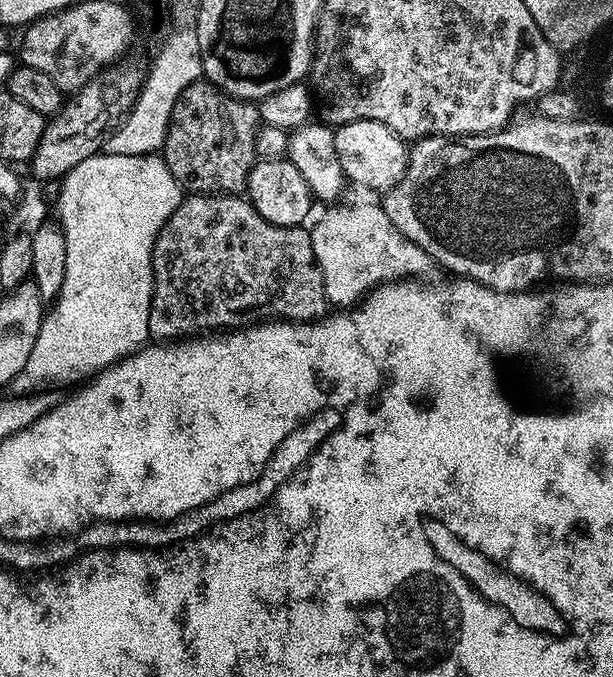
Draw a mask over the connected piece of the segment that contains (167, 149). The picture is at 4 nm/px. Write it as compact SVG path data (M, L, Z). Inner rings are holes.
M201 78L195 80L178 98L168 123L168 133L164 139L162 158L179 182L181 189L192 194L240 194L247 189L248 175L256 163L256 129L258 108L255 103L237 100L215 84Z

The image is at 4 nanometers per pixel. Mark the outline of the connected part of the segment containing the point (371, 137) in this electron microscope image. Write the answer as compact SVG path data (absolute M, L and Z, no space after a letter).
M355 120L339 125L335 134L334 146L338 150L338 162L351 183L353 180L364 188L373 188L377 194L383 194L404 177L410 148L398 133L390 130L390 126L373 120Z

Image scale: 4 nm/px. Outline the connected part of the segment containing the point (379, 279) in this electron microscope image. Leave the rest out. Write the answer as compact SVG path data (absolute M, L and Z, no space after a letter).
M344 203L325 207L328 209L320 217L315 217L316 225L310 228L314 258L322 270L322 282L326 286L329 305L340 310L351 309L374 288L405 278L419 277L419 272L434 268L434 261L426 254L426 250L410 242L410 238L406 238L406 234L402 234L402 230L398 230L390 218L386 218L386 210L379 203Z

